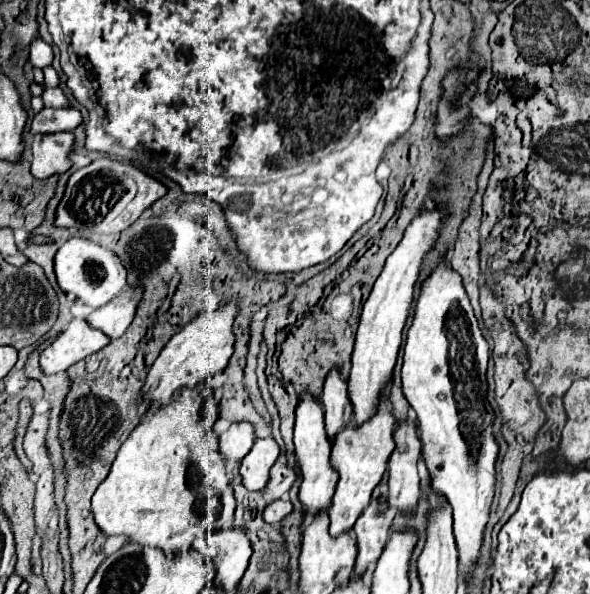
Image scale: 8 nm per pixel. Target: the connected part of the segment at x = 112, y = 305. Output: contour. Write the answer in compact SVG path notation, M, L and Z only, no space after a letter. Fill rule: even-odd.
M128 287L122 293L118 293L118 297L114 297L114 301L110 301L108 305L90 313L88 323L92 327L104 331L110 339L118 339L132 323L140 299L142 299L142 289Z

